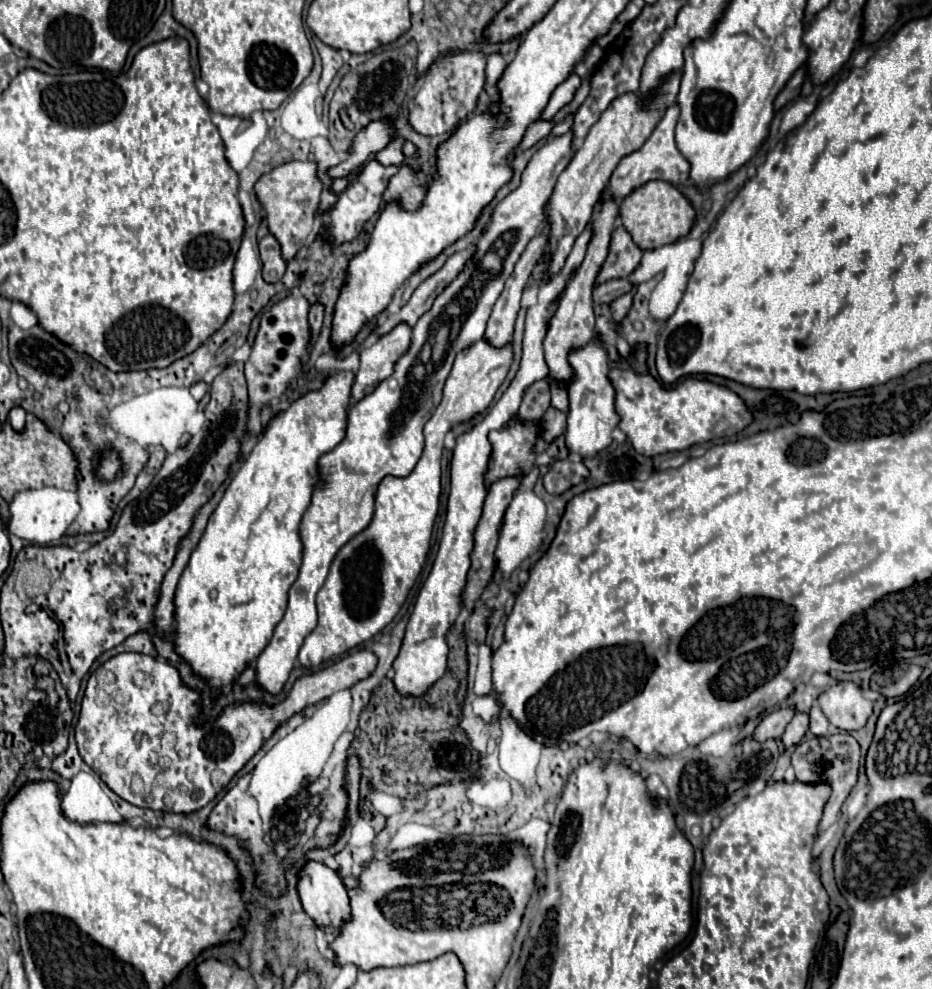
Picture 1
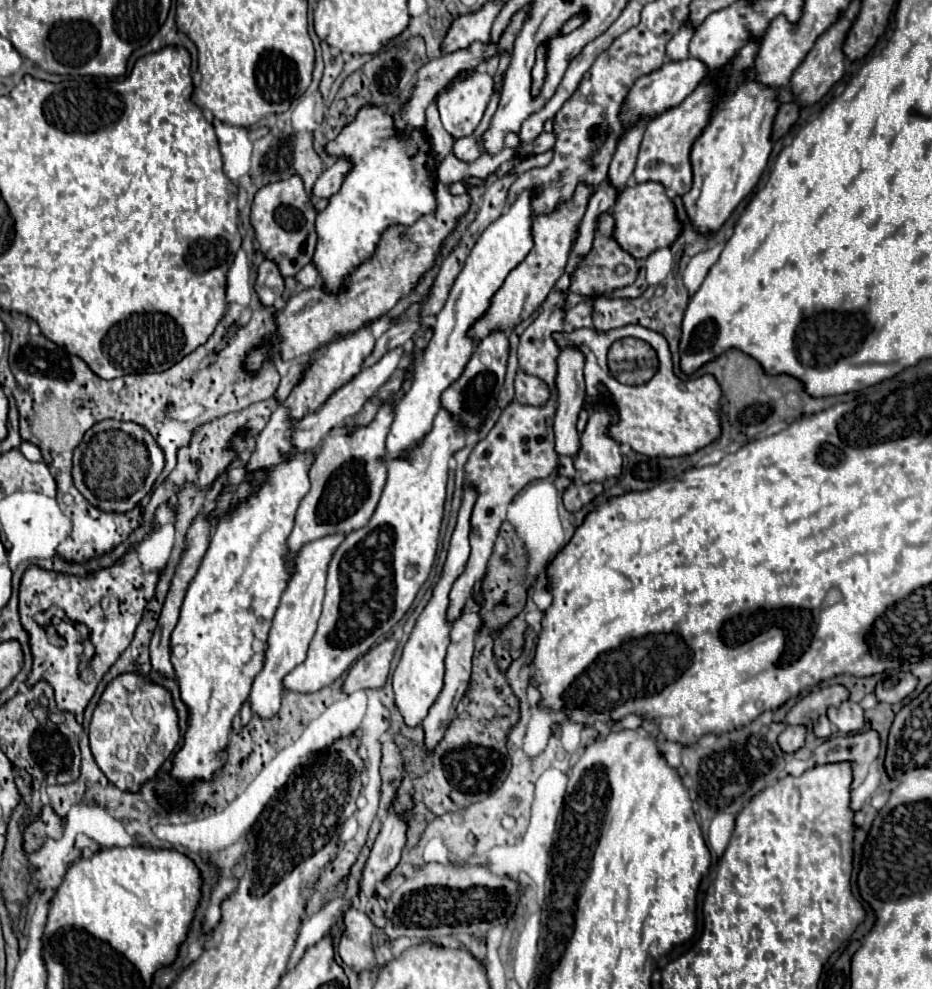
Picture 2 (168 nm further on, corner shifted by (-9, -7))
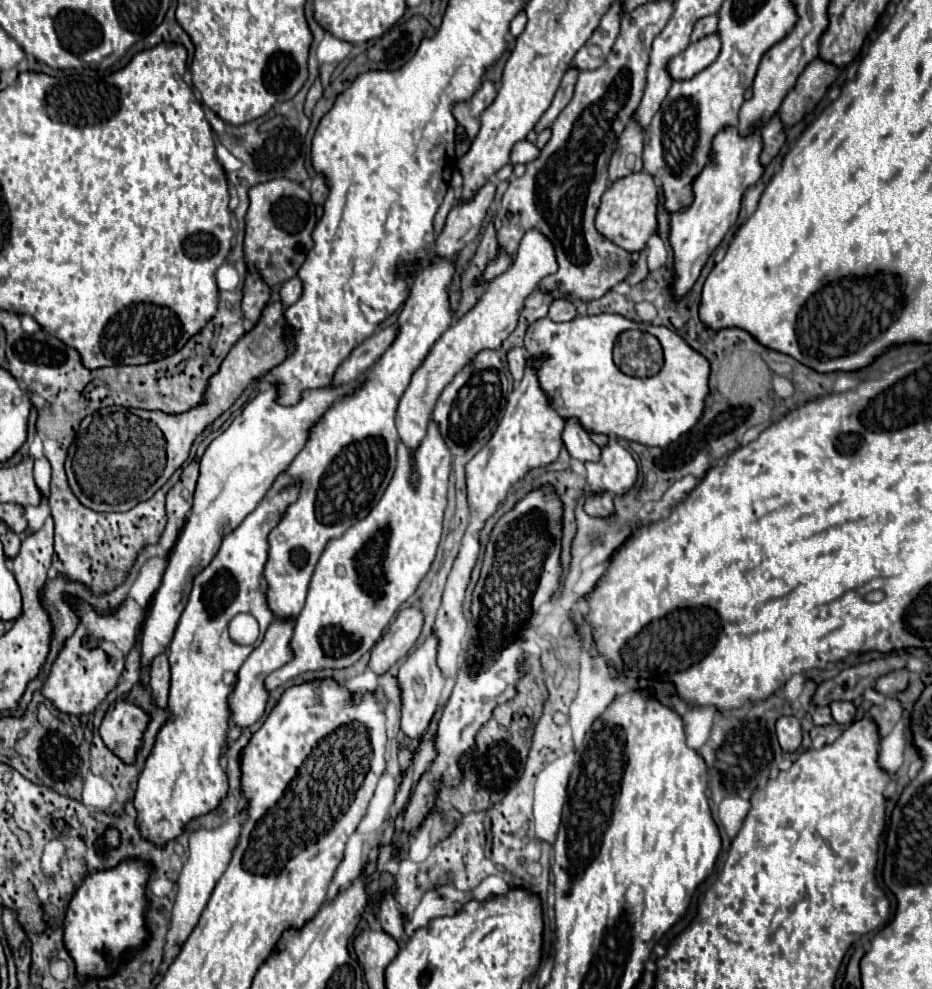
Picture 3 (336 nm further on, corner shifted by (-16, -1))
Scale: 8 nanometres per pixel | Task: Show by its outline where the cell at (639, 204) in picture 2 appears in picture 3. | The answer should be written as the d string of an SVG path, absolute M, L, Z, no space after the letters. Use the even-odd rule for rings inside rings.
M646 171L632 173L628 177L618 179L608 191L602 195L602 205L596 215L596 229L608 237L618 247L636 253L642 251L650 239L658 231L658 187L654 185L654 177Z

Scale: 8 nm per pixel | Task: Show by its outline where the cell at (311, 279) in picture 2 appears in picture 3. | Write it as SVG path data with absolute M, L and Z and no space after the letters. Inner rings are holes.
M292 277L284 283L280 295L282 295L282 303L288 307L288 305L294 305L298 299L300 299L300 293L302 293L302 281L300 277Z

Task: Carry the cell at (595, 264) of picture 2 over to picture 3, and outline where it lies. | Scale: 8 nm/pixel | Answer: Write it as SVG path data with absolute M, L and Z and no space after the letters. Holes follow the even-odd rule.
M650 1L650 3L638 7L632 13L622 17L620 37L616 39L604 65L598 69L592 69L592 71L580 71L572 101L556 117L556 121L552 125L552 139L544 145L540 157L526 165L526 173L522 177L516 177L514 181L510 181L510 185L502 197L502 203L500 203L502 205L502 209L500 209L502 229L498 231L500 247L506 247L508 253L514 257L520 239L532 227L538 227L554 243L560 269L556 275L544 277L540 287L546 287L554 293L574 295L584 301L590 301L590 299L602 297L616 283L624 281L634 269L632 255L626 249L620 249L618 245L608 241L602 233L598 233L598 229L594 227L594 219L596 219L596 209L600 207L602 195L608 189L608 181L606 181L608 161L610 161L612 153L616 151L616 141L618 141L620 133L624 131L624 125L628 125L634 111L638 109L640 97L644 95L652 41L656 35L660 35L660 31L664 29L668 19L672 17L672 9L674 9L674 5L670 1Z

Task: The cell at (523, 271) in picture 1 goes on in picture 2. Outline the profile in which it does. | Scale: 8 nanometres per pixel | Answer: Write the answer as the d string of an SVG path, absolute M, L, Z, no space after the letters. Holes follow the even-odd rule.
M493 331L489 337L485 337L475 347L461 377L457 381L453 381L441 393L441 407L447 413L451 413L455 423L463 425L465 429L481 429L485 425L485 419L497 407L497 393L503 387L507 355L509 355L509 341L507 341L507 335L503 331Z

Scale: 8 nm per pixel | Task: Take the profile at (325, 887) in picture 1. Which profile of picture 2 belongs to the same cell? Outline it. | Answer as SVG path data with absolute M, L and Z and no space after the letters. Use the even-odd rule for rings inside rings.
M355 907L345 911L345 931L339 943L339 955L343 963L347 963L355 973L377 969L373 937L375 925L365 913L359 913Z

